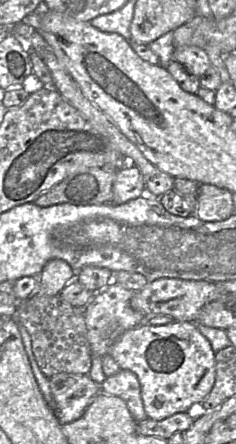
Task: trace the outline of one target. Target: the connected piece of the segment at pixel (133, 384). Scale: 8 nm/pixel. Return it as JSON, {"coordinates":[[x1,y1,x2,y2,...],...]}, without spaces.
{"coordinates":[[120,368,117,374,106,378,101,388,101,392,123,399,137,422,148,418,144,409,141,384,132,371]]}

